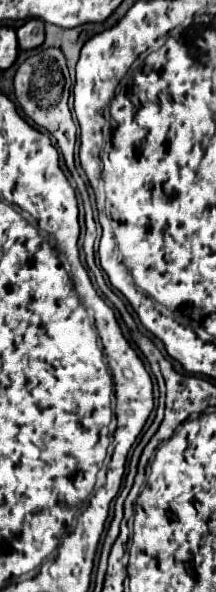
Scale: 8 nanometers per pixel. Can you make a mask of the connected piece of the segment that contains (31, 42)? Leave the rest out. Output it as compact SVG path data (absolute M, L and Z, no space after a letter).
M31 19L25 25L21 25L17 29L17 39L19 39L19 47L23 51L29 49L37 49L39 45L43 45L45 41L45 33L43 33L43 21L39 19Z

